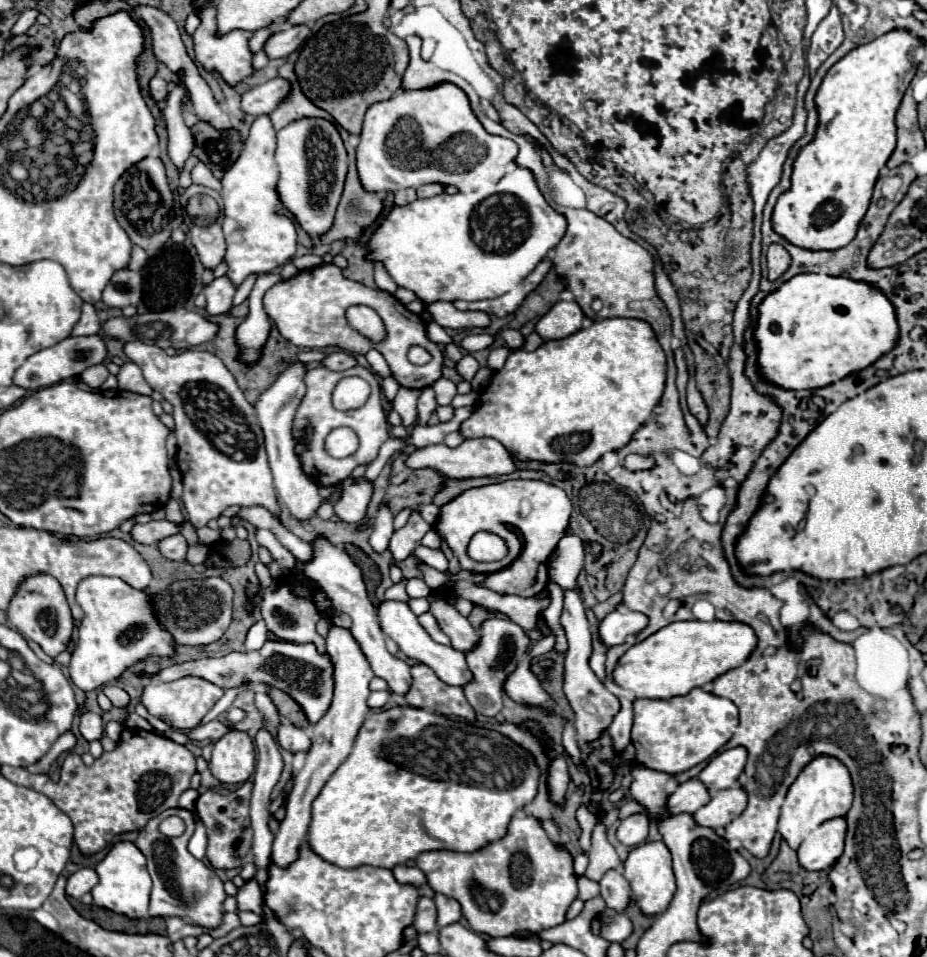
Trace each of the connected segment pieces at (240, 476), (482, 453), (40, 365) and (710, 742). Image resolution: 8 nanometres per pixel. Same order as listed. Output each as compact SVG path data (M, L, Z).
M125 342L123 344L125 356L135 362L147 380L147 384L161 392L167 402L173 404L173 418L175 418L175 436L177 436L177 468L183 476L183 504L187 508L187 516L193 526L201 528L209 520L219 518L221 512L233 504L237 506L265 506L275 516L279 516L275 486L271 468L267 464L267 452L263 446L263 434L259 428L259 420L255 408L245 400L243 392L235 384L231 372L223 366L223 362L199 350L185 350L175 356L167 356L165 350L159 346L151 346L145 342Z
M493 438L463 440L463 444L457 448L447 448L445 444L419 448L407 458L407 466L409 468L433 468L453 480L469 480L469 478L483 478L483 476L507 476L517 470L517 464L511 458L509 450Z
M93 334L93 336L67 336L65 340L57 342L55 346L49 346L45 350L39 350L37 354L33 354L31 358L27 358L23 362L23 366L19 366L19 370L13 376L13 384L23 386L27 390L39 390L39 388L47 388L59 382L65 382L73 376L79 376L85 368L89 366L97 366L103 364L107 360L107 346L105 346L105 338L101 334Z
M701 688L691 690L683 698L667 698L659 702L639 698L633 702L633 712L635 718L631 728L631 742L637 750L637 760L653 770L663 770L669 774L685 772L713 756L731 740L739 726L737 706L727 698L707 694Z

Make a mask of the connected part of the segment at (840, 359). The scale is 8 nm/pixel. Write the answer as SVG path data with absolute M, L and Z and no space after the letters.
M797 274L761 302L755 338L759 344L761 374L781 388L805 390L843 380L891 352L899 340L899 322L891 300L869 282L829 274Z

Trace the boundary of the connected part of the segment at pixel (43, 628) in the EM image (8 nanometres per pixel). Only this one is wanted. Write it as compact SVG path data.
M37 574L37 576L27 578L21 584L19 592L13 596L11 606L7 608L7 616L9 616L9 622L19 632L23 632L29 640L37 642L45 650L45 654L49 654L49 656L61 654L63 650L67 650L67 646L71 642L75 620L71 616L63 588L49 574Z

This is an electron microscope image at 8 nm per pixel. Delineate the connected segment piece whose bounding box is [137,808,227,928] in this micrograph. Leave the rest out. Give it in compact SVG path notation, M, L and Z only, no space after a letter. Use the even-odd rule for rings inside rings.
M171 808L165 810L163 814L151 818L151 822L147 822L147 826L139 832L139 840L137 846L147 854L147 864L161 864L159 872L149 872L153 878L153 890L151 890L151 906L149 906L149 916L191 916L193 924L201 924L207 928L215 928L221 924L221 916L223 916L223 900L225 900L225 888L221 878L215 874L215 870L199 860L193 858L193 854L187 850L187 842L195 832L195 816L193 812L185 810L185 808ZM177 814L185 820L187 828L181 836L177 838L169 838L165 834L159 832L159 824L165 816Z

